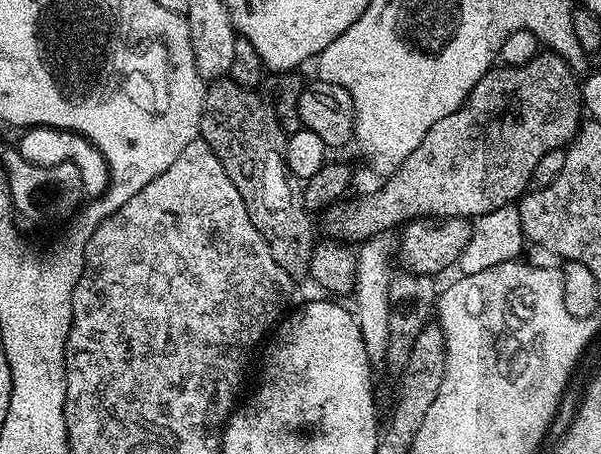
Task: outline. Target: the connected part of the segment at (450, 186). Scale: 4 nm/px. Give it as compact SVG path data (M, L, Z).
M540 51L537 57L529 59L525 65L504 65L489 69L488 74L480 80L474 87L474 91L470 91L467 99L460 104L458 111L450 111L450 115L446 115L442 119L438 119L434 123L434 127L430 127L426 131L426 135L420 139L420 142L414 147L414 151L410 151L410 155L399 167L396 172L387 178L388 181L381 189L376 189L373 193L368 193L365 197L360 197L357 201L352 201L345 207L342 215L342 233L343 240L348 243L363 243L369 237L376 236L391 230L391 225L397 227L403 226L409 221L414 221L418 217L463 217L465 219L475 219L486 215L490 211L498 211L498 207L506 207L507 205L519 202L525 193L529 192L530 186L533 184L535 175L535 167L542 155L551 149L563 149L568 142L576 136L576 132L580 130L582 124L582 89L578 84L577 74L566 64L558 54L551 51Z

